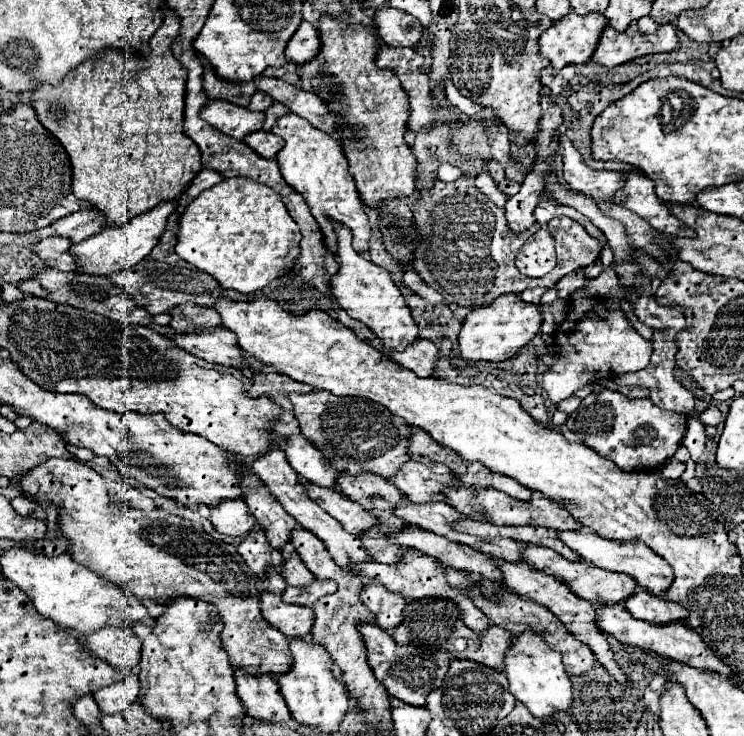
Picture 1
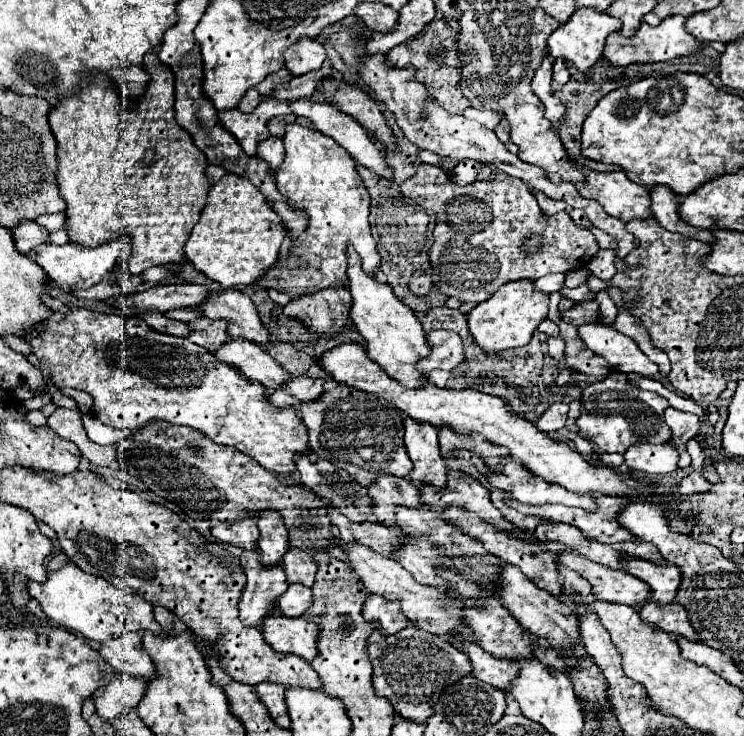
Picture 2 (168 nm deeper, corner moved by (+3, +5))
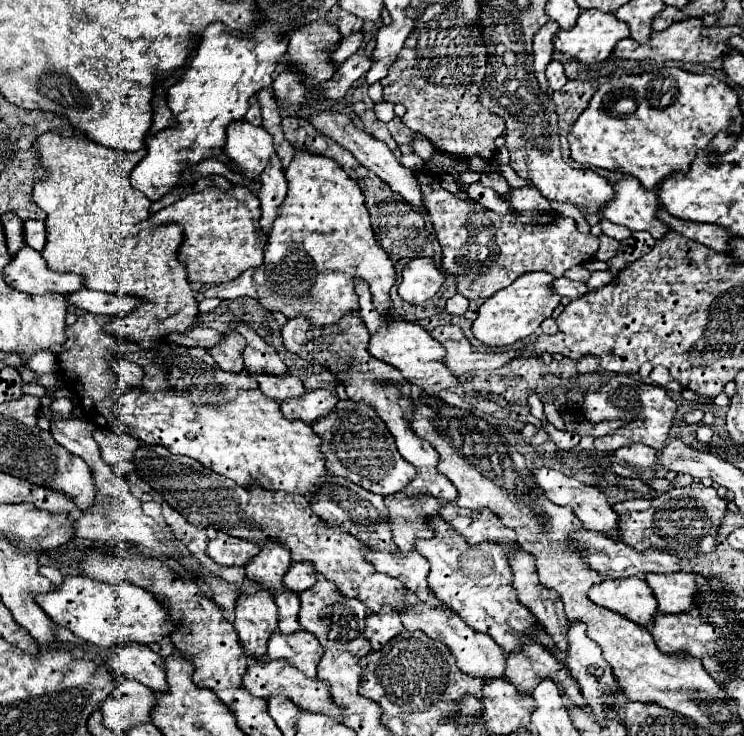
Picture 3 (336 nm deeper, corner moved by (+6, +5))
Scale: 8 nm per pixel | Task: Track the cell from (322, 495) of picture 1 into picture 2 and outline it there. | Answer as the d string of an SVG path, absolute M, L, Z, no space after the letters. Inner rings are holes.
M327 507L327 513L333 525L339 529L339 537L343 541L359 541L383 557L391 559L395 545L403 545L405 541L405 533L399 527L385 527L381 523L351 523L339 509L333 507Z

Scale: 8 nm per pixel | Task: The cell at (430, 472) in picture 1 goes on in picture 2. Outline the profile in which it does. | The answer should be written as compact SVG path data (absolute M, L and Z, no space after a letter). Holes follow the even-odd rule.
M449 471L449 481L445 489L421 485L421 501L435 509L445 509L455 505L481 515L483 521L491 523L499 531L513 529L513 523L505 521L501 511L491 503L489 489L481 485L481 481L467 475L459 475L457 471Z

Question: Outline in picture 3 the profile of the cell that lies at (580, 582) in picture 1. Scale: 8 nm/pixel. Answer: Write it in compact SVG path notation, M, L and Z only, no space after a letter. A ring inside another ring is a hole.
M604 577L602 583L588 591L588 597L606 609L612 609L624 617L632 617L634 623L646 627L656 615L656 599L652 589L640 577L610 579Z

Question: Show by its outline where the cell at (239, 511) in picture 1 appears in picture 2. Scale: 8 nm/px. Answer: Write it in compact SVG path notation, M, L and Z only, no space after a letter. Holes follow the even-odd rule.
M249 517L249 519L239 519L239 521L217 523L211 529L211 535L221 543L237 545L237 547L243 547L243 549L255 549L257 539L259 539L257 519Z

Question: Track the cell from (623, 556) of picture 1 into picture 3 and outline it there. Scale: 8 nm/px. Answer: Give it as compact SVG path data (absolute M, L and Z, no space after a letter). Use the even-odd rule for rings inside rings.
M670 573L670 575L646 575L646 583L654 591L658 609L662 613L682 613L692 607L692 597L698 589L694 573Z

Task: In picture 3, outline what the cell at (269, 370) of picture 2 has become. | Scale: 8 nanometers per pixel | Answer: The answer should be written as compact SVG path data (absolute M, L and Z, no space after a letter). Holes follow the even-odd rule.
M244 369L242 375L254 377L258 381L260 391L266 393L268 397L272 397L274 401L284 401L288 397L300 397L304 393L302 381L292 373L274 375L274 373L252 373L252 371Z

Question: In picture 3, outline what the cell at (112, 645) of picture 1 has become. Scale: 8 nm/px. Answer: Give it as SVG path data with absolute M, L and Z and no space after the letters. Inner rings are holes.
M124 643L112 649L112 669L122 673L126 679L140 681L152 691L166 691L164 659L154 653L148 645Z

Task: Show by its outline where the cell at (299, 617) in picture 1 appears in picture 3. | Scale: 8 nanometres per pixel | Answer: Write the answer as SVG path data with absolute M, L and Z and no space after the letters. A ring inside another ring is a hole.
M280 631L272 633L268 639L268 657L270 659L288 659L296 669L300 669L308 677L316 677L318 661L322 659L322 645L312 633L308 631L296 631L290 635L284 635Z

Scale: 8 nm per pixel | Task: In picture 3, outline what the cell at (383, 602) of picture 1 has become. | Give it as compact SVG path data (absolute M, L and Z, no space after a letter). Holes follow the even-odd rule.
M384 605L384 609L380 609L378 613L370 613L366 617L364 637L368 637L372 649L376 651L376 649L382 649L402 629L404 629L404 625L402 625L396 609L392 609L390 605Z

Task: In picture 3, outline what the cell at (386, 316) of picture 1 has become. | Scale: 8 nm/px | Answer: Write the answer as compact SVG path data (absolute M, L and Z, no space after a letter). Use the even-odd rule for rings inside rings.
M356 279L354 289L356 289L358 301L360 301L360 309L358 309L360 319L364 321L364 325L370 331L370 345L368 345L370 355L396 367L408 383L422 387L430 395L436 395L438 391L450 389L456 385L456 377L452 377L444 365L444 355L446 355L444 347L438 341L434 341L426 329L422 329L418 323L404 321L402 317L390 317L390 321L388 321L386 315L378 313L378 309L372 303L370 287L366 281Z

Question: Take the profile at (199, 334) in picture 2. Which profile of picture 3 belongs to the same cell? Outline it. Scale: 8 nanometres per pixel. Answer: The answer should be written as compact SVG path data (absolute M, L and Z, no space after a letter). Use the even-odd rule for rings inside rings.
M226 331L222 333L222 339L218 345L210 347L208 353L212 355L212 359L216 361L216 365L224 371L242 371L244 363L242 363L242 349L244 349L246 341L238 331Z

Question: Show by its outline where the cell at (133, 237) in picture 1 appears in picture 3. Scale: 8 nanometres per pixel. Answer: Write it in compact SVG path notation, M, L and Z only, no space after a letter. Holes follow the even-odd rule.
M32 247L20 249L16 257L6 265L6 281L18 291L24 293L62 293L70 295L84 289L84 277L76 273L58 273L46 265L46 259L40 251Z

